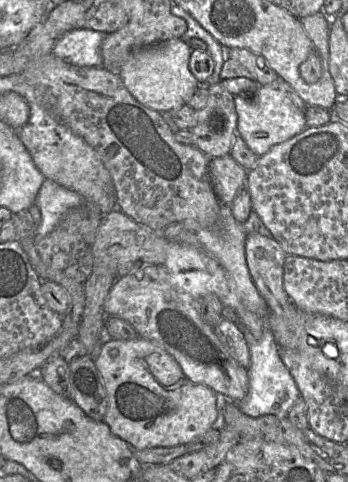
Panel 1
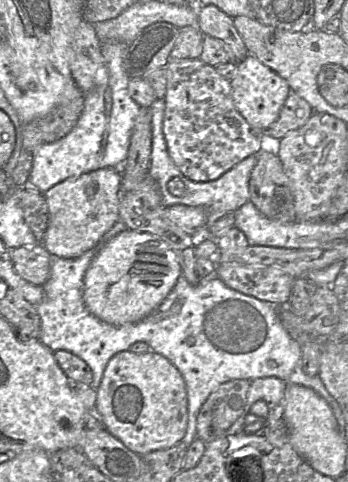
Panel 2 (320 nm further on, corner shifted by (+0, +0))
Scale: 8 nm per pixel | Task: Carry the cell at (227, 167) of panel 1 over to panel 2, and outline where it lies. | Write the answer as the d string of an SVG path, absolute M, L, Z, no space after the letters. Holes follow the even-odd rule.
M251 54L236 64L236 72L230 84L235 108L255 130L260 132L264 132L278 118L290 92L284 78Z

